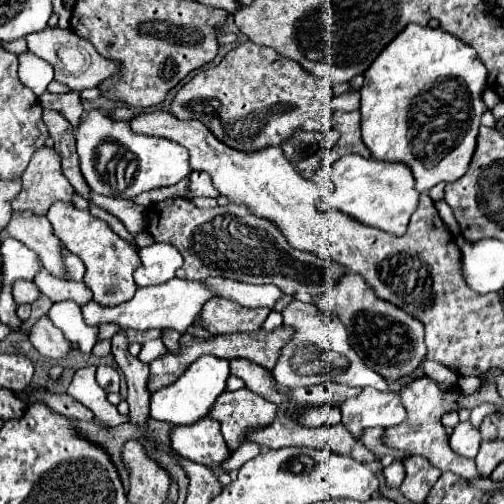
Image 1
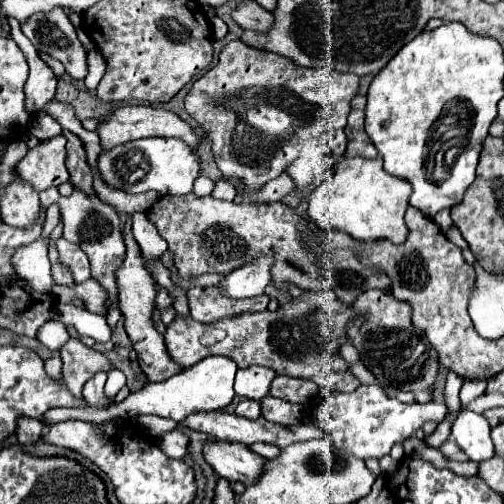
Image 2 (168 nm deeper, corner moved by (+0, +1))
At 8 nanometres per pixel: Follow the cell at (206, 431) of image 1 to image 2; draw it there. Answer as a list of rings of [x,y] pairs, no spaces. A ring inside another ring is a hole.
[[[212,441],[212,443],[208,443],[206,447],[204,447],[204,457],[206,457],[206,461],[212,465],[212,469],[222,477],[222,479],[226,479],[226,481],[230,481],[230,483],[236,483],[236,481],[240,481],[240,483],[244,483],[246,487],[248,485],[252,485],[252,483],[256,483],[256,479],[260,479],[260,471],[264,469],[264,463],[268,461],[268,459],[264,459],[262,455],[258,455],[258,453],[254,453],[248,445],[240,445],[240,443],[224,443],[224,441]]]

